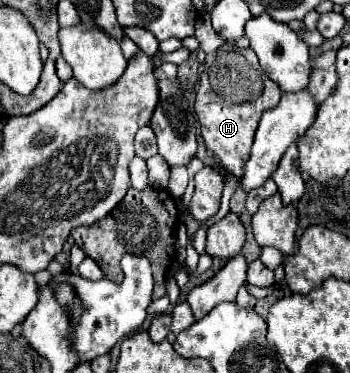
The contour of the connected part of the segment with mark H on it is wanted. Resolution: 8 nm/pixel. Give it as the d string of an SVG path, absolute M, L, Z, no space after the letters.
M225 45L219 51L209 53L203 67L205 71L199 79L199 91L195 99L201 137L207 145L207 151L221 159L225 171L241 179L257 123L264 111L273 109L279 103L281 89L259 69L257 57L251 49L241 53L239 49Z

